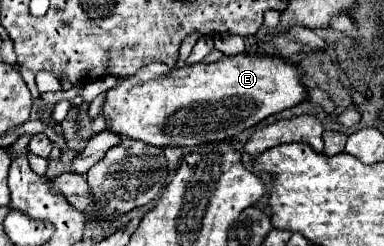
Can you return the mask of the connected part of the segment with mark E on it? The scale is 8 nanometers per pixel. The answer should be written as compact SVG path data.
M240 53L224 55L214 63L194 63L170 69L166 63L152 61L140 67L132 77L120 77L116 87L104 93L102 117L118 137L130 137L156 147L194 147L208 141L230 141L244 129L254 127L268 115L298 105L304 99L300 73L292 63L280 57Z

